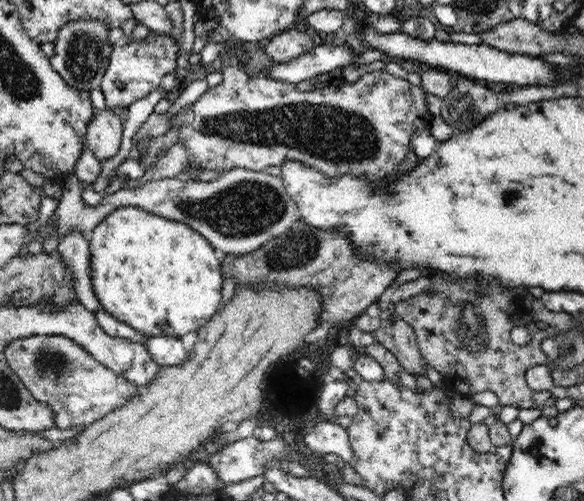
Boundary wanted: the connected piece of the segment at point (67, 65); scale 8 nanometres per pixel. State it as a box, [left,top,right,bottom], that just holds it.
[50,19,114,91]

